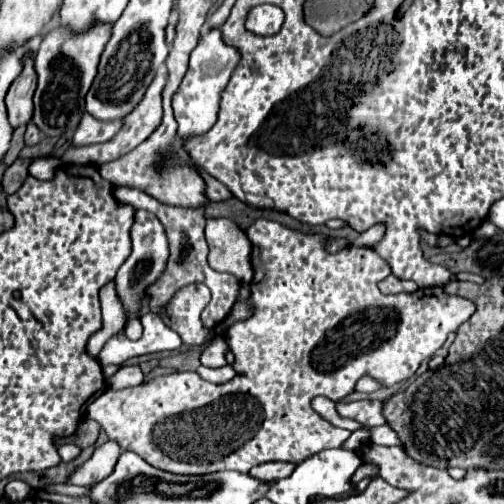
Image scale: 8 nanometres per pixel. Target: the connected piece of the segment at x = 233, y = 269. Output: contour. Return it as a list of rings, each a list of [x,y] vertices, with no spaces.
[[[208,219],[206,241],[210,247],[208,261],[216,271],[236,275],[244,285],[252,281],[250,241],[246,233],[230,219]]]

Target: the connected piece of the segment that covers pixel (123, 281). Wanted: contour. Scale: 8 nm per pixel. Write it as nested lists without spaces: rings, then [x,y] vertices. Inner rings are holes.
[[[136,211],[134,215],[134,225],[132,225],[132,253],[130,257],[124,261],[124,265],[118,269],[118,275],[114,279],[116,283],[116,293],[118,299],[122,303],[124,315],[126,315],[126,323],[124,323],[124,335],[128,339],[138,339],[142,335],[142,325],[140,325],[140,309],[142,309],[142,301],[146,299],[146,291],[150,285],[154,285],[166,271],[166,263],[168,263],[168,237],[164,233],[162,223],[158,221],[158,217],[154,217],[148,211]]]

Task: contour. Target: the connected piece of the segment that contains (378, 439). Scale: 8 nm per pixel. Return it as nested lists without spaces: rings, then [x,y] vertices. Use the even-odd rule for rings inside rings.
[[[388,425],[376,429],[376,433],[372,433],[372,441],[374,441],[376,445],[386,445],[386,447],[402,445],[400,439],[398,439],[398,435],[396,435],[396,431],[394,431],[392,427],[388,427]]]

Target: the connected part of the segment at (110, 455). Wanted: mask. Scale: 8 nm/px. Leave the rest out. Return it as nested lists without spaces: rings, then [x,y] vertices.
[[[106,441],[102,447],[98,447],[94,451],[94,455],[86,463],[78,465],[72,471],[72,475],[68,477],[68,483],[94,485],[94,483],[102,481],[104,477],[108,477],[114,471],[114,465],[120,455],[122,455],[122,449],[114,441]]]

